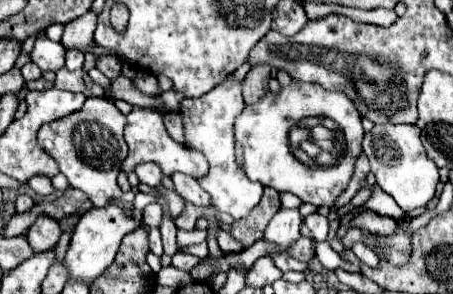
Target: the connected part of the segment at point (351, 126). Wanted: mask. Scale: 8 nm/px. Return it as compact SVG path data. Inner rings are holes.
M292 79L290 85L280 87L278 93L268 91L266 97L258 99L252 105L246 105L234 123L234 137L242 147L242 169L250 181L258 181L264 187L272 187L280 193L294 193L302 201L316 207L332 207L354 173L354 163L362 153L364 129L360 123L360 113L348 95L324 89L320 83L302 83L298 79ZM304 117L328 117L344 131L346 153L342 161L332 167L308 167L290 153L288 131Z

